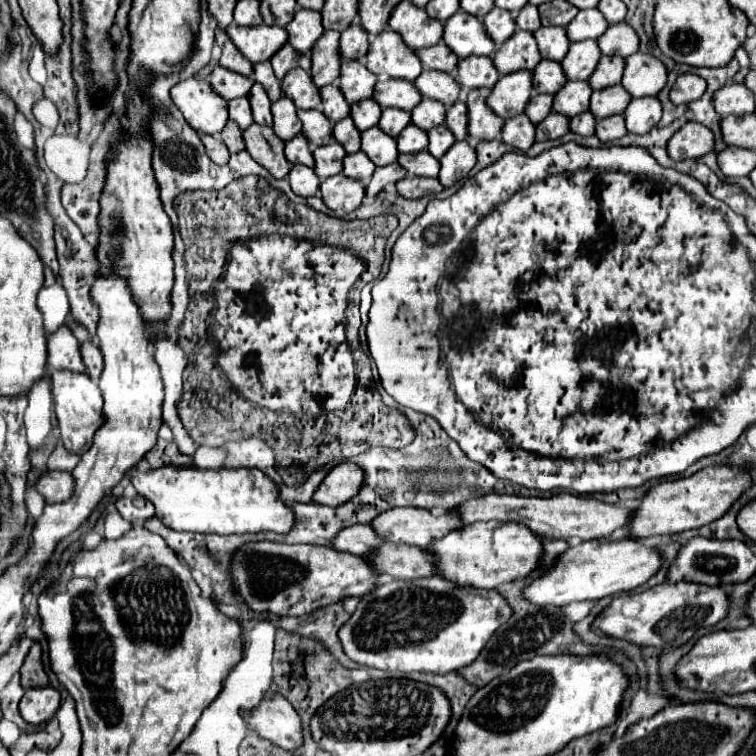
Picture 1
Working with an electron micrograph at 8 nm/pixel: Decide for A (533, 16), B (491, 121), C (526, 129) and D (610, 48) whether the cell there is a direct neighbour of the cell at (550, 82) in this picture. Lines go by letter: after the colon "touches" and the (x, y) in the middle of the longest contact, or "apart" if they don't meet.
A: apart
B: apart
C: apart
D: apart

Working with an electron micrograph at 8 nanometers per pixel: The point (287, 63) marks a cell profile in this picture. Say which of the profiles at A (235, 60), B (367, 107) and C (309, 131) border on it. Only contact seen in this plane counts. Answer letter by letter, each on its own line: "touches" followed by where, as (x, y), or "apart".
A: apart
B: apart
C: apart

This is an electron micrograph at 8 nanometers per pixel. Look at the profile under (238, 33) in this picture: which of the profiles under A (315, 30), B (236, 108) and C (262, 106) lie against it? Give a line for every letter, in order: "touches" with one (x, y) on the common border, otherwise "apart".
A: touches (287, 33)
B: apart
C: apart

